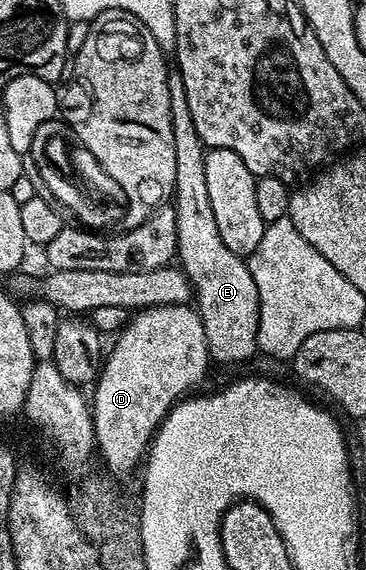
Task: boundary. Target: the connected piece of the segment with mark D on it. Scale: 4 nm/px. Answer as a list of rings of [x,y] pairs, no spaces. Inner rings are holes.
[[[163,304],[160,308],[139,309],[133,316],[136,317],[133,320],[131,317],[115,337],[116,345],[109,356],[107,353],[95,381],[96,393],[90,396],[98,456],[100,452],[109,469],[104,468],[112,474],[128,472],[139,460],[141,463],[145,459],[160,425],[164,423],[164,417],[172,411],[177,401],[191,393],[188,391],[203,378],[204,371],[210,365],[206,334],[195,307],[188,304]]]

